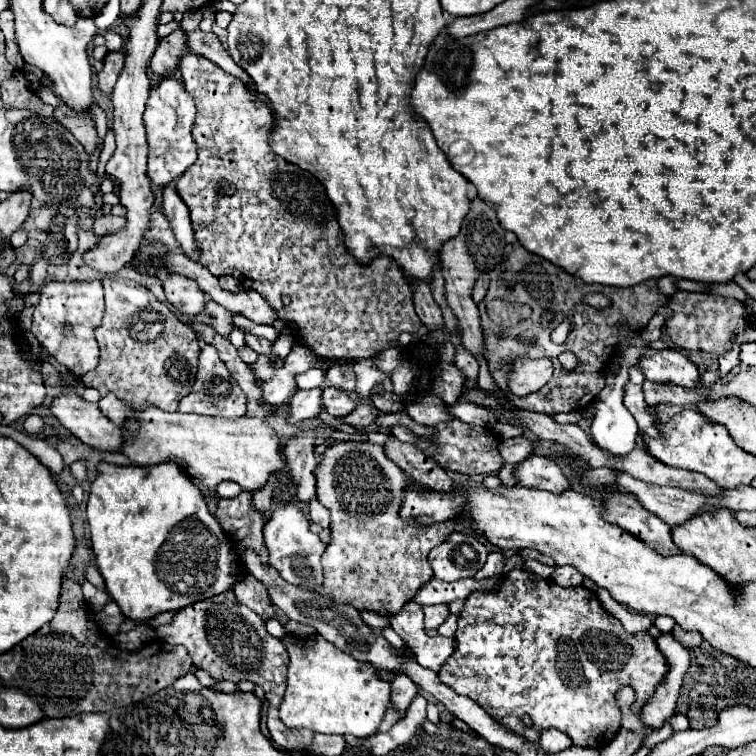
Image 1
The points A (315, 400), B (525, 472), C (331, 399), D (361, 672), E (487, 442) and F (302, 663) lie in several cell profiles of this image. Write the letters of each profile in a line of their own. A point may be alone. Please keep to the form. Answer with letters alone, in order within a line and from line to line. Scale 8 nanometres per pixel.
A
B
C
D F
E

